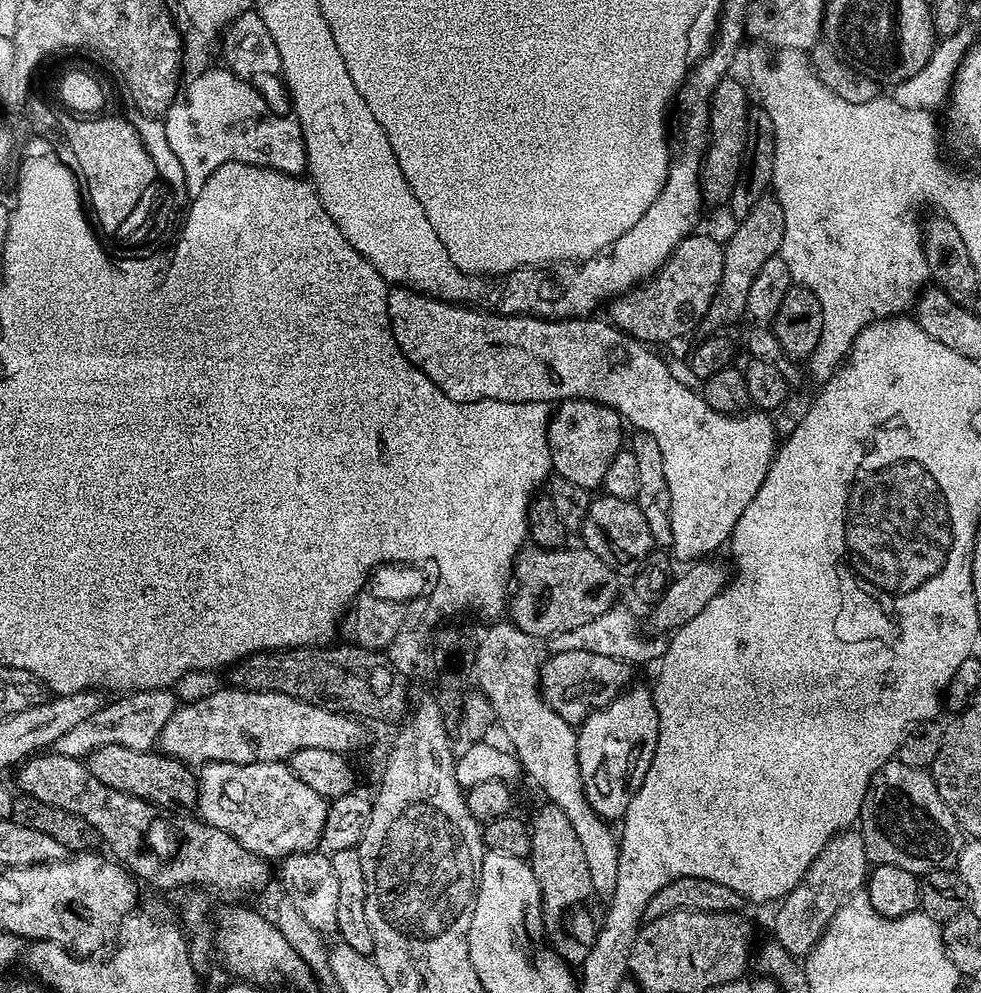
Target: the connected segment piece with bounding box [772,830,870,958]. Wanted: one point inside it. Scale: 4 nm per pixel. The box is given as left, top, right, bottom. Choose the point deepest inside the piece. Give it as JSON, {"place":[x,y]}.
{"place":[840,871]}

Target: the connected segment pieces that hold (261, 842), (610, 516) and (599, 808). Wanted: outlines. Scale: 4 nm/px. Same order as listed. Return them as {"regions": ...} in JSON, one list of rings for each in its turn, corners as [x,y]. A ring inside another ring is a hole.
{"regions":[[[[218,762],[217,764],[206,764],[199,769],[198,772],[198,795],[196,797],[195,807],[200,808],[198,811],[199,819],[210,826],[222,830],[226,834],[230,834],[230,838],[234,838],[246,850],[250,850],[256,856],[265,858],[283,858],[292,856],[296,852],[311,852],[321,843],[324,823],[326,822],[329,801],[323,796],[319,796],[314,790],[310,790],[310,786],[306,786],[306,782],[302,782],[294,773],[287,763],[277,762],[274,764],[231,764],[230,762]]],[[[607,494],[597,495],[588,507],[582,529],[583,547],[589,548],[606,566],[610,566],[618,574],[635,574],[649,563],[648,556],[654,549],[654,541],[650,534],[650,526],[646,526],[646,518],[642,518],[642,510],[635,500],[614,498]]],[[[629,687],[607,708],[598,708],[579,725],[576,745],[584,792],[593,810],[605,818],[623,817],[630,798],[642,786],[658,742],[658,710],[646,687]]]]}

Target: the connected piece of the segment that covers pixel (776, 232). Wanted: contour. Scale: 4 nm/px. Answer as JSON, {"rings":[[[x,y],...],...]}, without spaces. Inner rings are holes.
{"rings":[[[765,194],[735,225],[732,237],[724,244],[724,261],[722,262],[722,282],[718,282],[718,290],[701,320],[699,331],[704,334],[716,334],[727,324],[732,324],[748,311],[750,286],[754,278],[758,278],[758,270],[763,264],[770,262],[772,256],[779,253],[782,246],[782,234],[786,230],[786,218],[782,214],[782,206],[776,201],[775,195]]]}

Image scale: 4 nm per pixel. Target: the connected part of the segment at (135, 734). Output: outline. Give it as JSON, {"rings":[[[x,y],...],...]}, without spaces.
{"rings":[[[157,690],[155,692],[134,692],[121,695],[113,704],[105,703],[86,722],[78,722],[74,730],[69,730],[58,738],[55,751],[62,756],[75,760],[87,758],[94,750],[102,746],[126,746],[126,750],[135,752],[149,751],[159,741],[162,726],[170,722],[178,707],[175,691]]]}

